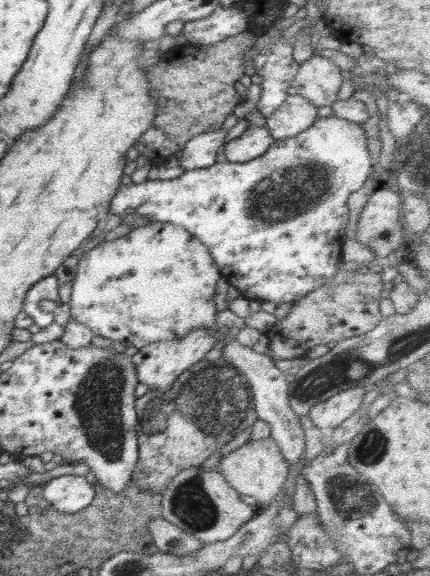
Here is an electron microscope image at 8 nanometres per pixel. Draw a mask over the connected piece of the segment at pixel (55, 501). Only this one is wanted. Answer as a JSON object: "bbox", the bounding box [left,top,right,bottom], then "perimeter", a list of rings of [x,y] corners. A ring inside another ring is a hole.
{"bbox":[43,475,96,514],"perimeter":[[[63,475],[43,484],[43,497],[48,504],[66,514],[76,514],[90,506],[96,492],[84,475]]]}

